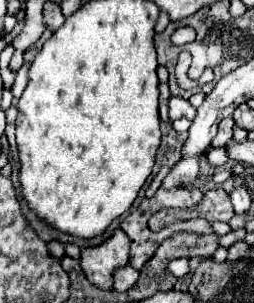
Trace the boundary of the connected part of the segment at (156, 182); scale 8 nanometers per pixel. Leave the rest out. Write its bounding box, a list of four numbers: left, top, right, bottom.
[146,167,170,199]

